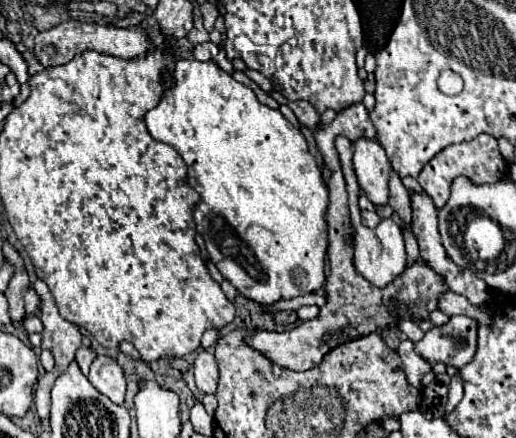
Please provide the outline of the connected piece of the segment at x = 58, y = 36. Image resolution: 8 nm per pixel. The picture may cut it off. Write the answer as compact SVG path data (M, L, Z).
M67 21L61 23L49 31L43 31L35 37L35 57L43 67L55 67L69 63L75 55L93 49L105 55L121 57L121 59L135 59L137 55L145 55L151 49L151 39L145 29L119 29L119 27L103 27L97 23L79 23L79 21Z

